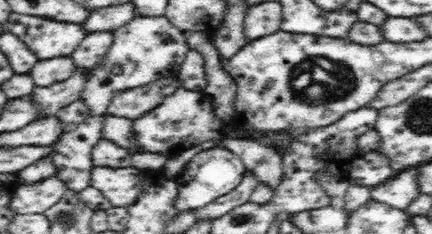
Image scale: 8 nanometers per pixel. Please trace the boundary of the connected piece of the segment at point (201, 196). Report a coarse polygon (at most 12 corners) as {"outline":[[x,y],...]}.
{"outline":[[227,148],[202,150],[177,177],[178,211],[229,194],[246,174]]}

